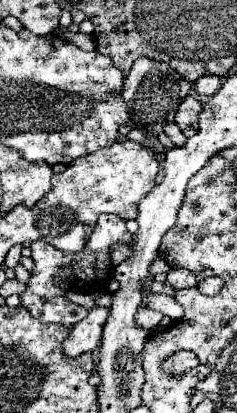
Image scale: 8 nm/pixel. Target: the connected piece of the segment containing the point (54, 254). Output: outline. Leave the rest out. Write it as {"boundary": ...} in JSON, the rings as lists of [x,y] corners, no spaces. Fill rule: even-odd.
{"boundary":[[[101,215],[93,229],[93,235],[89,237],[89,241],[81,253],[65,253],[65,251],[51,247],[45,241],[31,243],[31,249],[33,249],[31,257],[35,261],[35,271],[31,273],[31,279],[27,281],[27,289],[21,295],[21,305],[41,323],[59,323],[59,325],[79,323],[87,315],[87,309],[67,301],[65,291],[53,283],[53,277],[61,277],[61,279],[69,281],[69,285],[73,289],[83,289],[83,291],[105,287],[105,283],[111,275],[111,257],[109,257],[111,245],[117,241],[123,241],[127,245],[131,243],[131,233],[127,231],[125,221],[119,217],[113,217],[113,215]]]}

